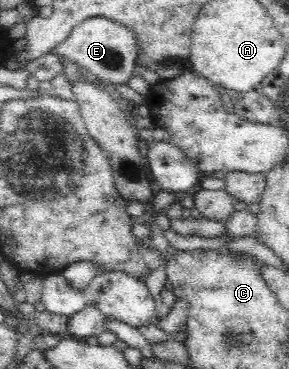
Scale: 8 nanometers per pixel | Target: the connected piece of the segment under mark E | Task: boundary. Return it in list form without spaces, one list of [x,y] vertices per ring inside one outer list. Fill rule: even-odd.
[[[104,16],[81,21],[70,31],[67,38],[54,48],[54,52],[76,62],[91,78],[113,84],[127,84],[140,66],[134,33],[124,24]]]

